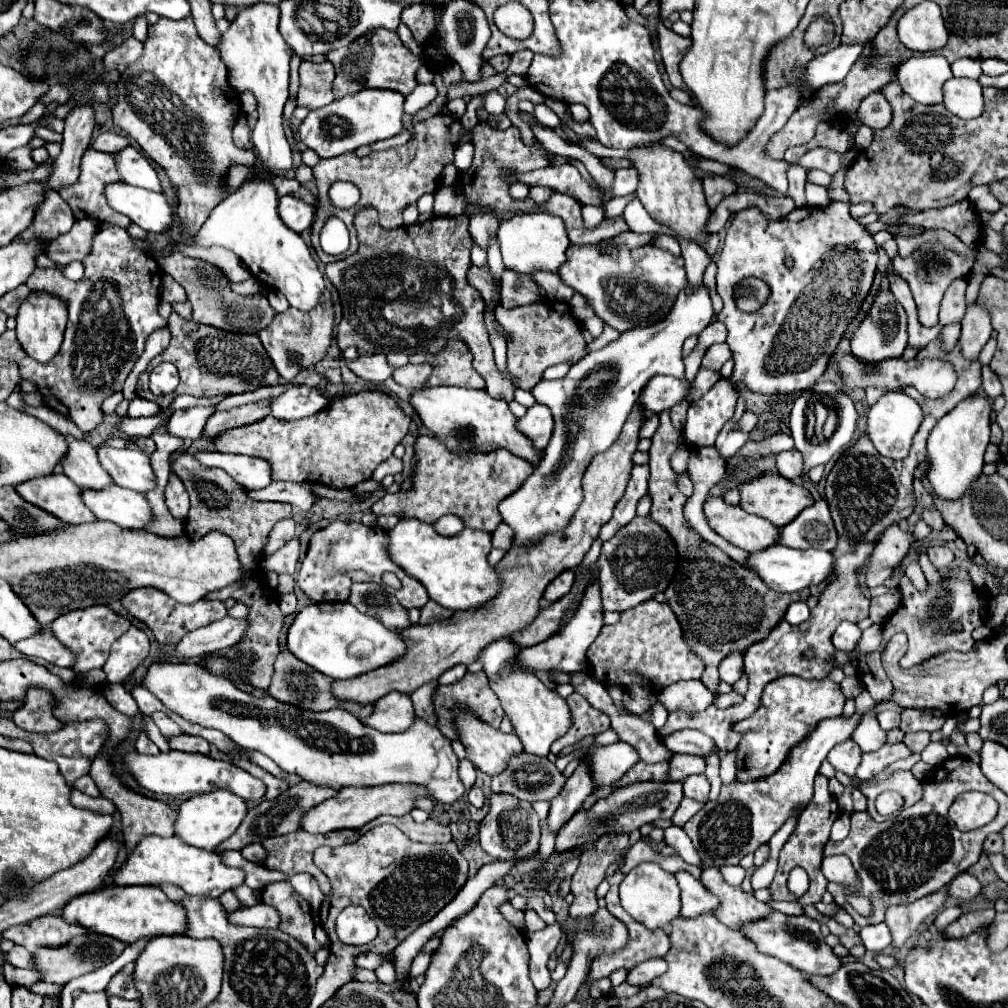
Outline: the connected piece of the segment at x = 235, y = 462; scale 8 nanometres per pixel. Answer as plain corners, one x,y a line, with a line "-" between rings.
196,452
194,458
208,468
226,470
238,484
248,490
260,490
270,484
270,466
264,462
252,462
250,456
222,454
222,452

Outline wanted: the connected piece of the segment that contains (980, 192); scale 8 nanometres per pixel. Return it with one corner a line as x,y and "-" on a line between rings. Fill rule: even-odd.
988,185
974,186
968,194
968,199
976,210
988,210
990,212
997,212
1002,205
988,190

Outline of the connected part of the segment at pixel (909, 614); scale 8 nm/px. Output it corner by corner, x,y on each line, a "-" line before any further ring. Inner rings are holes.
964,568
948,570
948,574
944,574
944,584
928,586
924,592
916,590
914,584
906,576
900,578
898,586
902,590
902,604
898,612
892,618
888,618
882,626
882,646
894,634
904,632
908,636
908,652
902,658
904,668
922,664
928,658
936,654
944,654
948,650
966,652
974,646
972,630
984,622
984,618
980,620
978,612
982,606
986,606
986,598
974,586
970,574
-
956,624
960,624
960,630
956,630

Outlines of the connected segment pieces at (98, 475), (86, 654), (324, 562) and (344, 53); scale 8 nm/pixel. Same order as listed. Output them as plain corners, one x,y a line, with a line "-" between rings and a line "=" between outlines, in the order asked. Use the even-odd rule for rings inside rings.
66,436
68,440
68,454
62,460
64,474
76,482
80,488
86,490
102,490
104,486
112,486
112,476
100,466
96,458
96,448
92,448
86,440
76,440
=
88,606
88,608
82,608
82,610
74,610
74,612
68,612
60,618
56,618
50,624
54,636
62,644
66,644
70,650
74,650
74,654
78,656
78,662
74,666
76,674
84,674
92,668
102,668
104,662
108,660
112,642
118,640
130,626
132,626
132,622
128,618
118,616
108,606
=
330,522
326,528
312,534
308,552
304,556
304,568
298,570
298,586
314,602
344,602
348,600
348,592
354,582
381,584
388,594
398,598
406,610
422,608
428,602
428,592
424,586
388,558
388,536
382,528
372,530
360,522
-
384,572
394,572
402,582
402,590
392,590
385,585
382,582
=
384,28
374,30
372,34
362,34
360,38
356,38
356,42
352,42
352,46
328,52
326,60
330,60
336,66
336,78
332,84
336,100
348,94
360,92
364,88
386,88
386,90
394,90
408,96
416,88
418,84
416,72
424,64
424,58
412,54
402,44
396,32
384,30

